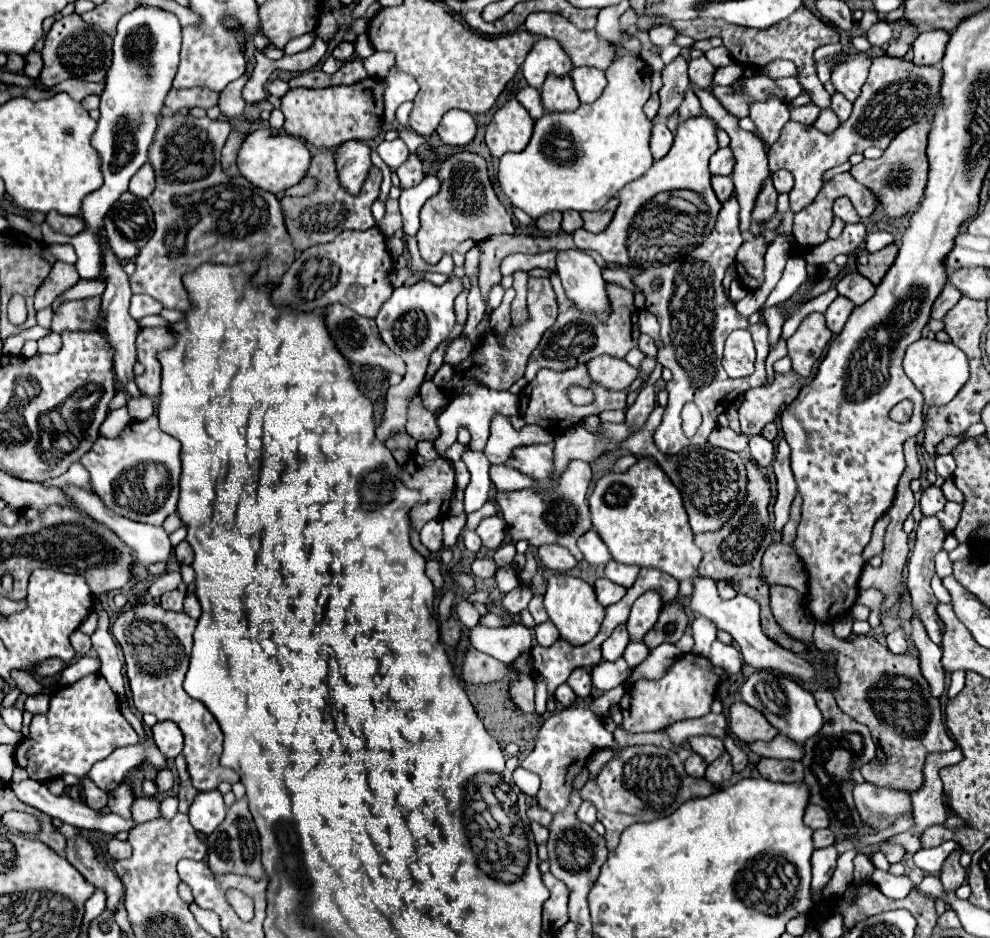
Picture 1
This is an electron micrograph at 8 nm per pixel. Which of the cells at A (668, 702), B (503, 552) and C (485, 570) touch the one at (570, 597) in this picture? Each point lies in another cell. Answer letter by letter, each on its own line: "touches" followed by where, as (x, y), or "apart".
A: apart
B: apart
C: apart

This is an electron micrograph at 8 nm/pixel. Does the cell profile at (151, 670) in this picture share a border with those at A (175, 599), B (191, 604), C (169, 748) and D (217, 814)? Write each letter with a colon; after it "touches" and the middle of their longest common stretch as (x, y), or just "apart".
A: touches (168, 609)
B: touches (189, 615)
C: touches (179, 729)
D: touches (208, 789)

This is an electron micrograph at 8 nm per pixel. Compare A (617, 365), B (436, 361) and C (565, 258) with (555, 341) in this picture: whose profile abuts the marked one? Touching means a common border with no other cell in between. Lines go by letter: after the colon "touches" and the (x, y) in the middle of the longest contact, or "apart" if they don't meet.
A: touches (606, 354)
B: apart
C: touches (589, 312)

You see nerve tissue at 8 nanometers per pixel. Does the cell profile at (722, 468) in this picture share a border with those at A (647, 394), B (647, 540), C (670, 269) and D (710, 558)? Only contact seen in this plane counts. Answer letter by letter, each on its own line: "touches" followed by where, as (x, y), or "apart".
A: touches (646, 419)
B: touches (673, 485)
C: touches (670, 453)
D: touches (738, 501)

